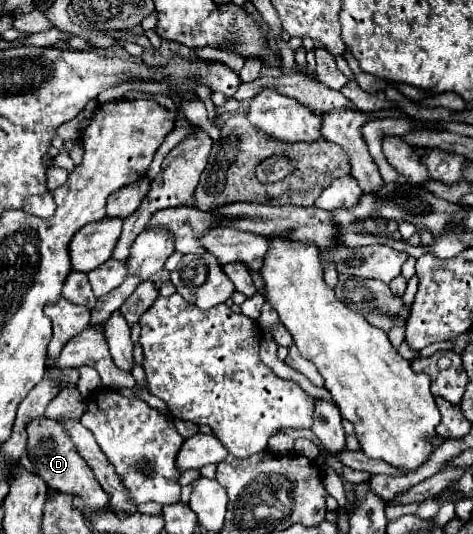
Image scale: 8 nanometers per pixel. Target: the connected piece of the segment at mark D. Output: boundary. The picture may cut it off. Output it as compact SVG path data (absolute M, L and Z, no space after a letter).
M49 417L33 419L27 425L27 435L29 435L29 439L27 439L29 461L33 463L37 475L47 483L49 489L53 489L53 491L57 489L59 493L75 495L85 503L87 509L93 509L93 511L101 511L101 509L109 507L109 493L105 493L101 489L101 485L95 481L93 471L87 467L83 457L77 453L77 449L69 441L69 435L57 421L53 421Z

